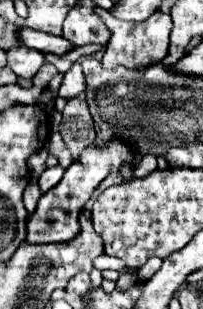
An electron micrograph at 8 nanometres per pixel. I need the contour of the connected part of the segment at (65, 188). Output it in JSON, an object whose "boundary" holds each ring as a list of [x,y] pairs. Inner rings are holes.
{"boundary":[[[111,140],[107,146],[103,148],[95,148],[89,146],[81,158],[77,162],[73,162],[61,182],[57,186],[53,186],[49,192],[45,192],[37,204],[37,210],[29,216],[27,220],[27,240],[31,244],[43,244],[43,242],[61,242],[61,240],[71,240],[73,236],[77,236],[79,232],[79,212],[83,210],[83,206],[87,204],[87,200],[91,198],[93,190],[99,186],[99,182],[107,176],[107,172],[111,168],[119,168],[125,164],[133,164],[135,154],[129,152],[131,148],[127,144],[121,144],[119,140]]]}

